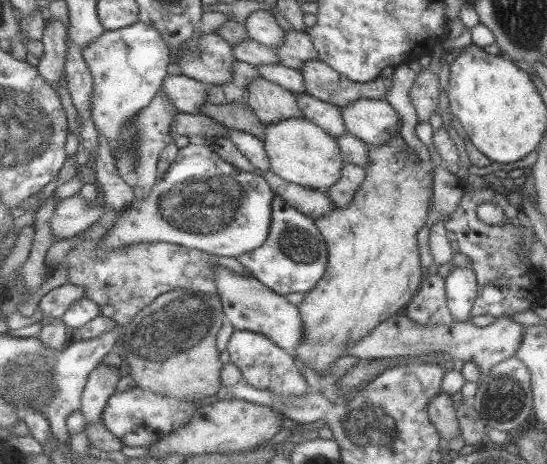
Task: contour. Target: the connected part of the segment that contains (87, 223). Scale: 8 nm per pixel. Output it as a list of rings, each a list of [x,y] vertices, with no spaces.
[[[74,194],[57,202],[50,219],[54,241],[78,236],[95,225],[105,215],[102,199],[97,197],[93,204],[79,194]]]

